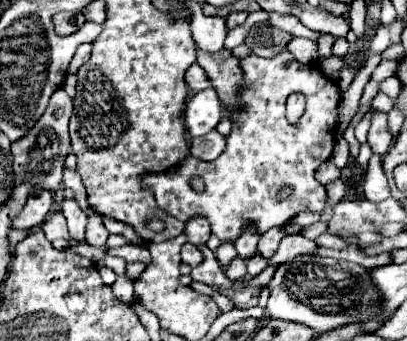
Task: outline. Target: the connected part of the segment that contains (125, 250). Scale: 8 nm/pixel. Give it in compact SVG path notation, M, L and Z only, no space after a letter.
M125 244L124 246L117 248L110 248L106 246L106 249L109 255L123 257L128 263L139 261L145 266L152 263L150 252L145 246Z

